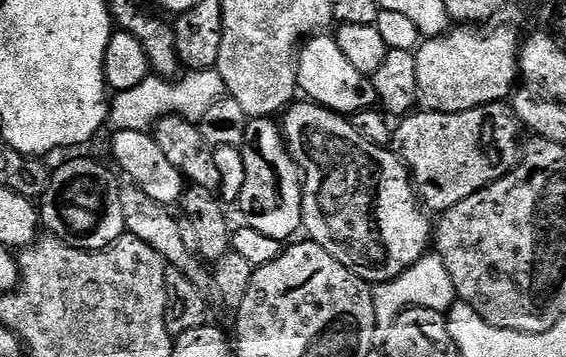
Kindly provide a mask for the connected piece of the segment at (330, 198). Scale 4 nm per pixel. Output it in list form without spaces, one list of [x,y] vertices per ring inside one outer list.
[[[294,101],[284,111],[284,118],[285,147],[301,174],[301,225],[304,233],[309,233],[306,234],[308,241],[331,252],[343,268],[370,284],[397,278],[427,254],[435,238],[435,226],[430,215],[416,200],[405,163],[392,149],[363,140],[348,117],[315,102]]]

